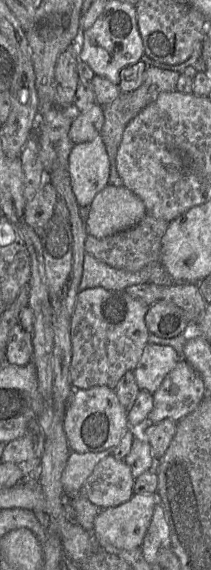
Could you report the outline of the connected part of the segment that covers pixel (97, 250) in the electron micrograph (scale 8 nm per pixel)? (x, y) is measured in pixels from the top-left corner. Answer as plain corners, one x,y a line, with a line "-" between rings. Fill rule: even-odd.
147,213
135,226
117,232
111,236
96,238
87,234
85,250
96,259
105,262
111,267
129,272
137,272
152,262
160,261
162,239
169,223
170,222
166,220
155,218

